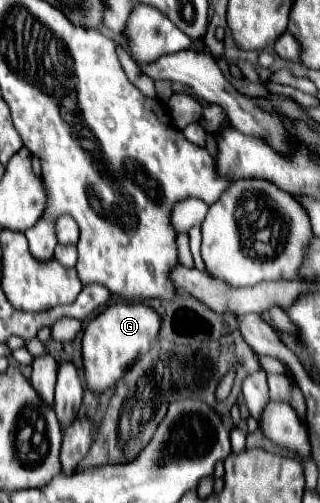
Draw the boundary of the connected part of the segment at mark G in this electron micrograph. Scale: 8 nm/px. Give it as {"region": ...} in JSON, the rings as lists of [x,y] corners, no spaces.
{"region":[[[127,301],[111,303],[95,319],[91,319],[83,331],[83,373],[87,387],[93,393],[101,393],[113,387],[125,375],[125,371],[151,349],[159,335],[159,327],[161,315],[155,309],[143,303]]]}

